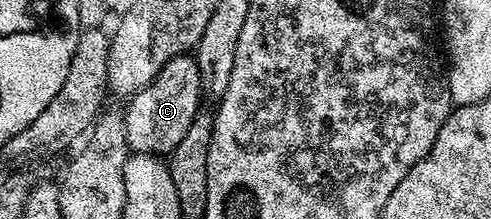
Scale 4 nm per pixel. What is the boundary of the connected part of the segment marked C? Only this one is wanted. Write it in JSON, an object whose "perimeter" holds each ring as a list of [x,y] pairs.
{"perimeter":[[[185,54],[166,62],[166,66],[162,66],[162,70],[150,84],[127,101],[124,129],[129,149],[133,153],[171,154],[178,142],[182,142],[186,130],[190,130],[190,122],[201,107],[200,96],[202,97],[202,85],[195,59]]]}

